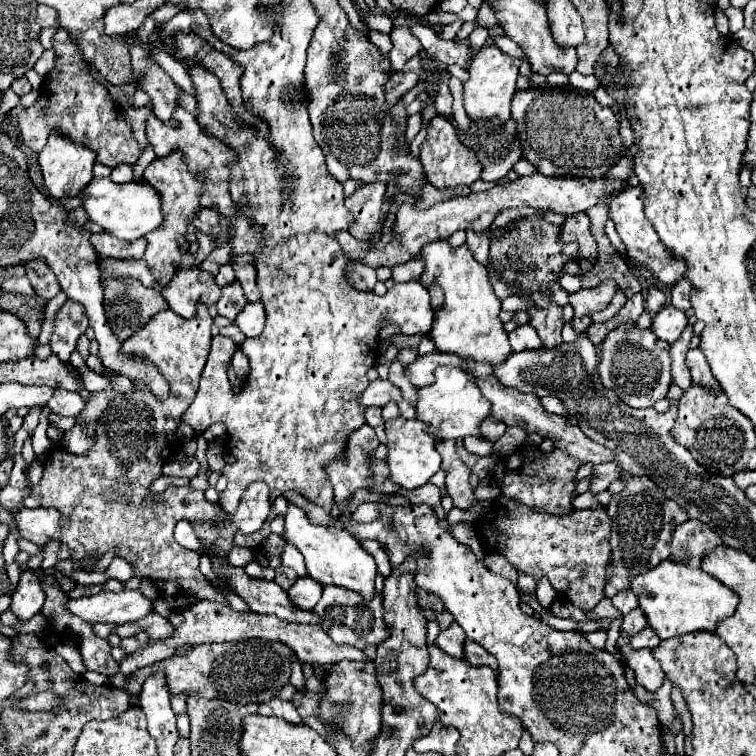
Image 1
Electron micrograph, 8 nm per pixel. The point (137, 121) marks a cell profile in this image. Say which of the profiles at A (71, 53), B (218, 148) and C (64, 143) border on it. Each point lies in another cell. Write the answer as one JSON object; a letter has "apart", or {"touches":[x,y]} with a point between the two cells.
{"A":{"touches":[131,131]},"B":{"touches":[144,128]},"C":"apart"}

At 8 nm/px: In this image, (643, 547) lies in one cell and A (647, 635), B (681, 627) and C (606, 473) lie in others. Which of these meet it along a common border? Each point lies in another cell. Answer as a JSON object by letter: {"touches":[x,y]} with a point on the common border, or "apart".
{"A":"apart","B":{"touches":[644,573]},"C":{"touches":[617,471]}}

